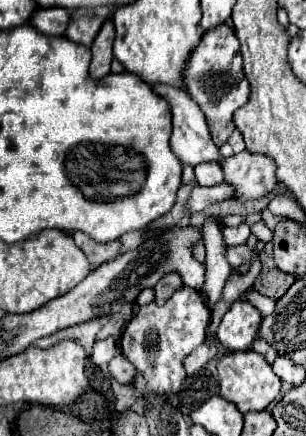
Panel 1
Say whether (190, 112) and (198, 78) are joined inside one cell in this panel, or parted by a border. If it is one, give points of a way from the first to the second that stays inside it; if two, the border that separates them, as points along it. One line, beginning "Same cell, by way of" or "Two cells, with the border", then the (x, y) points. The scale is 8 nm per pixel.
Two cells, with the border (183, 87), (203, 111), (212, 141), (219, 147)

